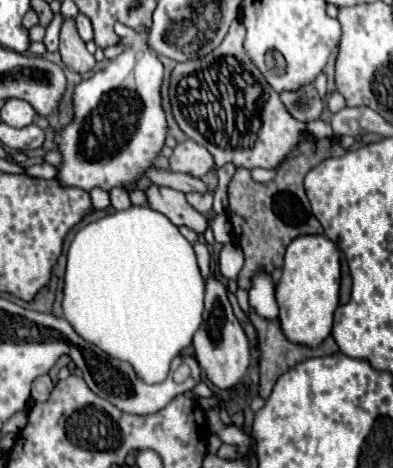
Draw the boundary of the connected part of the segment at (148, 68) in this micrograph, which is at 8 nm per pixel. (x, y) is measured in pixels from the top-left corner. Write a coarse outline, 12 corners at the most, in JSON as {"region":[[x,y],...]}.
{"region":[[148,32],[74,90],[58,180],[128,186],[160,154],[162,62]]}

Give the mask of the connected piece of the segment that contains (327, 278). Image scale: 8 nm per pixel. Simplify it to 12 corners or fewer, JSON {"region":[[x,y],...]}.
{"region":[[324,236],[288,244],[276,286],[298,346],[332,332],[340,254]]}

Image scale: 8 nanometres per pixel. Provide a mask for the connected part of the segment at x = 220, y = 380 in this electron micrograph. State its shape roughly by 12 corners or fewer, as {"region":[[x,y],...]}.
{"region":[[208,278],[194,350],[206,378],[232,390],[250,366],[226,286]]}

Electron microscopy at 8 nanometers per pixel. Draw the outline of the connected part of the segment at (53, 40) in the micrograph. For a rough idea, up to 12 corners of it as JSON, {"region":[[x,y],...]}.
{"region":[[60,14],[46,28],[44,44],[48,52],[58,50]]}

